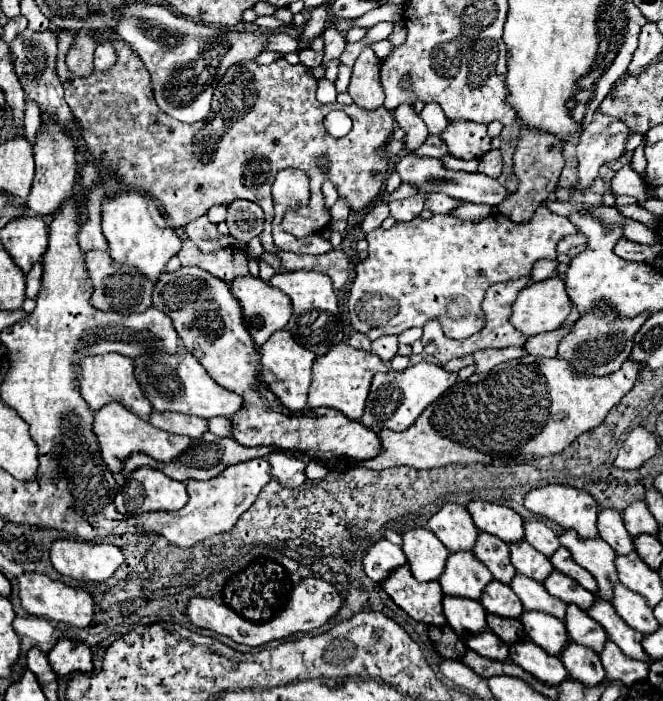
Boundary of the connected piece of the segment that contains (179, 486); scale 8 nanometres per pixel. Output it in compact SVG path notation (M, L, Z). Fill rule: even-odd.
M140 467L130 473L118 489L114 503L122 515L140 515L148 511L178 511L186 505L188 493L184 483L166 477L164 473Z

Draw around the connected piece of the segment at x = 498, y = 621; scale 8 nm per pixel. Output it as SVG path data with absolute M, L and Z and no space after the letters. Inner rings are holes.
M488 615L486 617L488 627L492 629L492 633L496 633L504 643L512 645L512 643L520 643L526 639L524 627L520 625L518 619L506 619L506 617L496 617L496 615Z

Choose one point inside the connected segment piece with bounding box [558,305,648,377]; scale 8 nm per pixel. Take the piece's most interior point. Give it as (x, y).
(597, 344)

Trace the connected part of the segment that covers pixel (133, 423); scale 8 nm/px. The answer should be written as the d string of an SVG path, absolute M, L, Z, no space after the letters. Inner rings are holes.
M110 403L110 405L94 411L94 419L96 419L94 433L98 435L98 441L100 441L100 453L108 465L108 469L116 475L122 473L124 461L128 461L128 457L134 453L146 453L160 463L168 463L168 461L176 461L176 457L180 457L180 453L184 453L184 449L188 449L188 445L192 445L190 437L172 435L162 429L156 429L148 421L130 413L120 403Z

